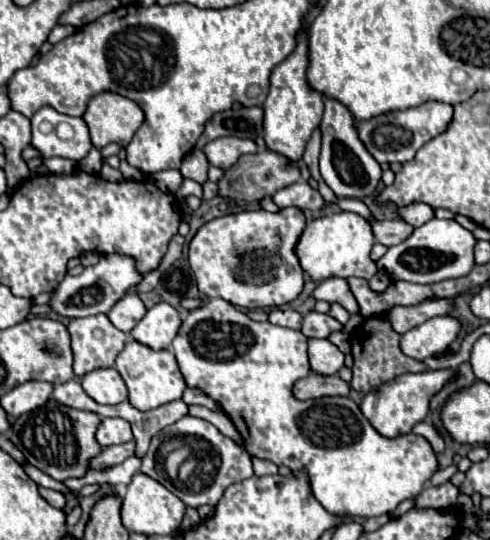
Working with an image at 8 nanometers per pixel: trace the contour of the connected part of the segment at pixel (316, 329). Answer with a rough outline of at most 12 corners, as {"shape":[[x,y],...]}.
{"shape":[[310,311],[302,319],[306,337],[324,339],[344,325],[326,313]]}

